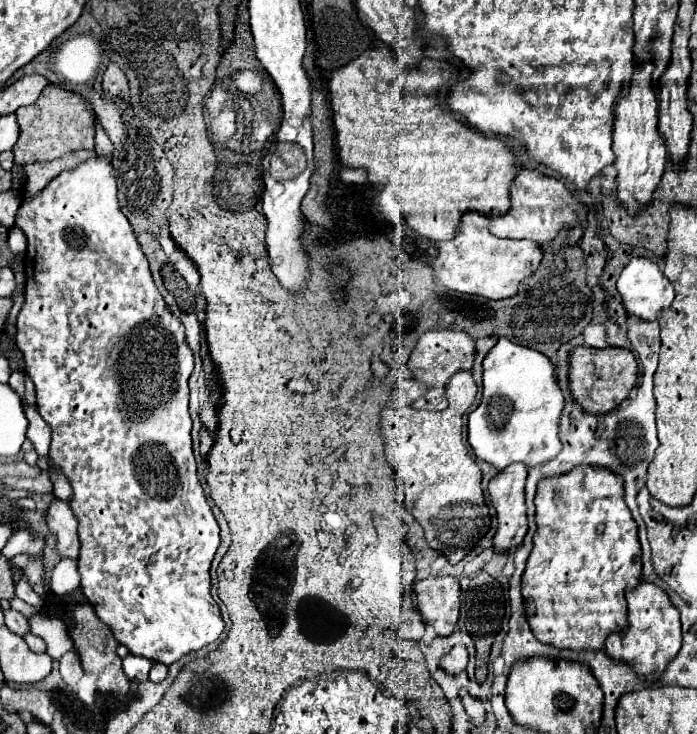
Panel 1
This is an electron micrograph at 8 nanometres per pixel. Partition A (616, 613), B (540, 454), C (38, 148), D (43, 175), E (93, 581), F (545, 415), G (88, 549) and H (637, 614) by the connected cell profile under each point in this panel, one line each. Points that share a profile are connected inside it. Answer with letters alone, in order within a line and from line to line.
A
B F
C
D
E G
H

